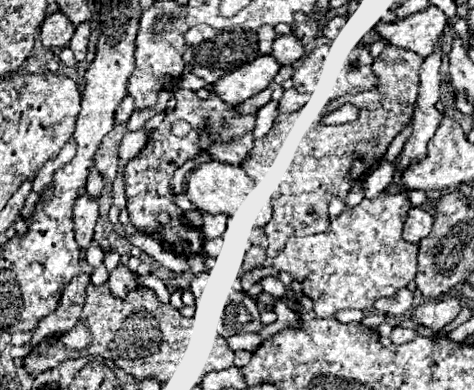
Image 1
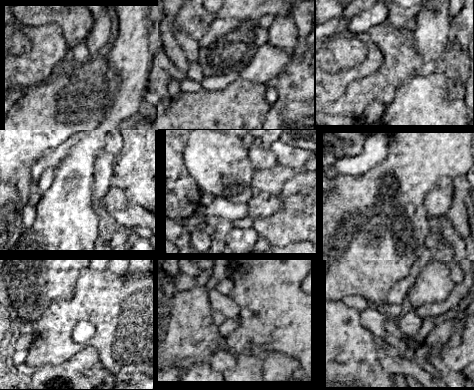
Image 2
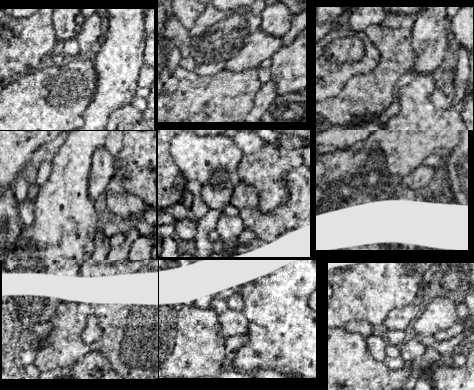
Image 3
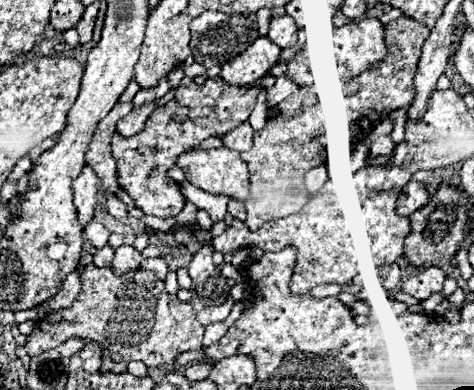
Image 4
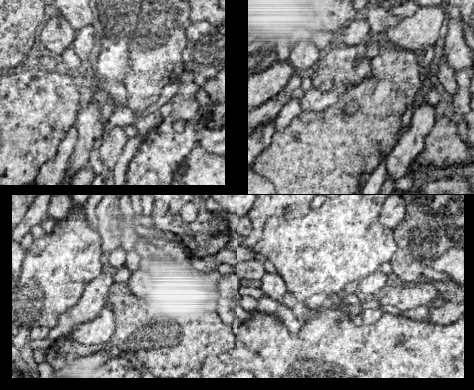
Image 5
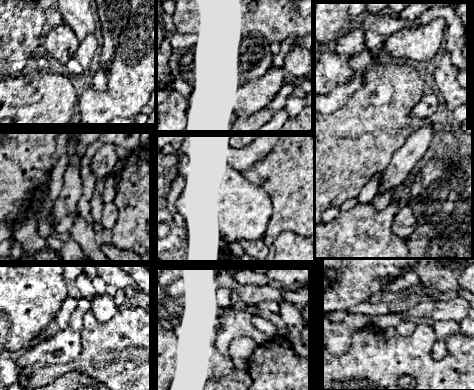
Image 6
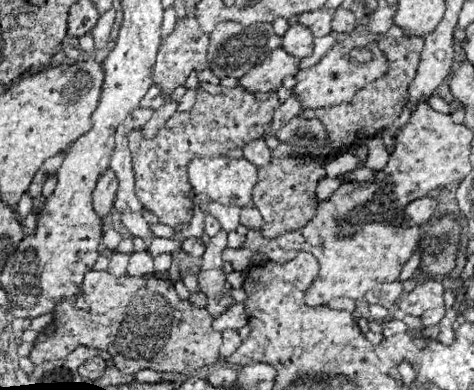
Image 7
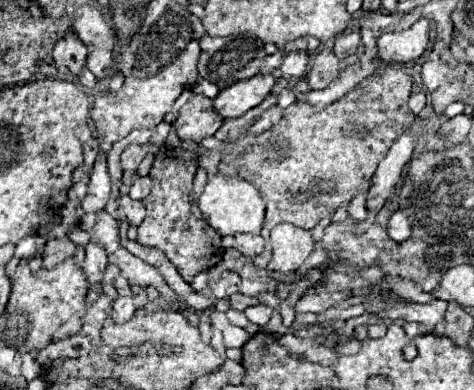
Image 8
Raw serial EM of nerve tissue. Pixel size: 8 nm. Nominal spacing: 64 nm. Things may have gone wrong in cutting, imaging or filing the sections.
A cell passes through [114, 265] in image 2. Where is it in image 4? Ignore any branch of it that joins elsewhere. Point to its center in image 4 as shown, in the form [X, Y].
[104, 256]

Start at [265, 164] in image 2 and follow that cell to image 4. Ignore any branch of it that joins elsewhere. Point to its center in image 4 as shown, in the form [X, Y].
[240, 140]

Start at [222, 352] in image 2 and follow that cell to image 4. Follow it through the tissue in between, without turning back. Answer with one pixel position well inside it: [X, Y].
[199, 371]

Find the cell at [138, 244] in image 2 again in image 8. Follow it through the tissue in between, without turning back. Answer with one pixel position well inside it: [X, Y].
[124, 309]

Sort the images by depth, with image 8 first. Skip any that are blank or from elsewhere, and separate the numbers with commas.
8, 6, 5, 1, 4, 7, 3, 2

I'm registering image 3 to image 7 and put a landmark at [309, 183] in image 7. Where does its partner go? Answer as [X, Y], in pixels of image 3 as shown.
[298, 163]

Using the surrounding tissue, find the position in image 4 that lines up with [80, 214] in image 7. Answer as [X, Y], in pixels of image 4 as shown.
[60, 205]

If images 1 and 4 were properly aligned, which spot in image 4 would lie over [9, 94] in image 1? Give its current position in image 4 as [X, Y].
[10, 79]

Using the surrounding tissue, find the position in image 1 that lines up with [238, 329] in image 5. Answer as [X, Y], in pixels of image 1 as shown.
[259, 347]

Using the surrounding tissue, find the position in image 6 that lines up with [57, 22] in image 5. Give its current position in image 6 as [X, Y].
[62, 26]

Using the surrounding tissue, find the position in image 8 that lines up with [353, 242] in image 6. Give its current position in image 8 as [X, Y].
[351, 245]

